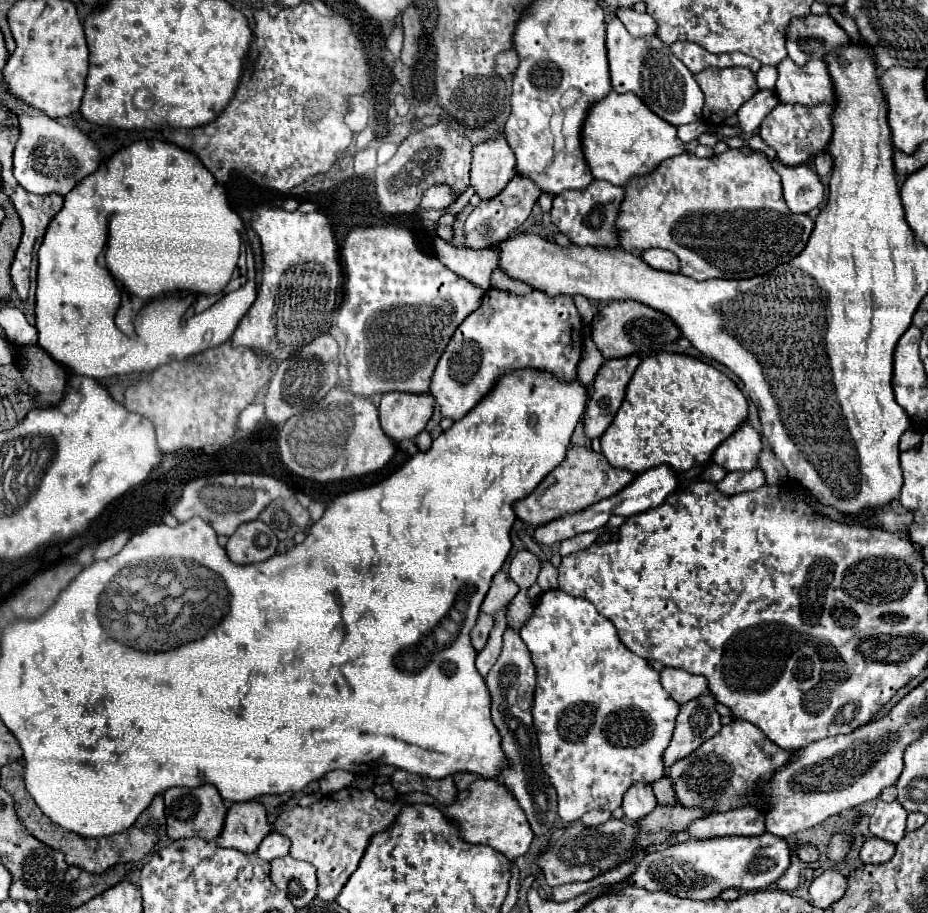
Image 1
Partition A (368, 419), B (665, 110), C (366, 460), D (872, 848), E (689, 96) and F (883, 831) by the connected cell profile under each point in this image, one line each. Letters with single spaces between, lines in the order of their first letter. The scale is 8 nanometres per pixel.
A C
B E
D
F

